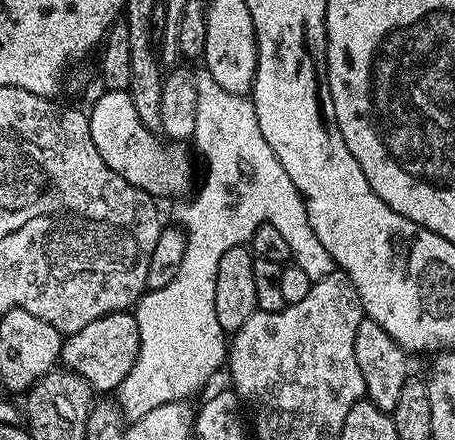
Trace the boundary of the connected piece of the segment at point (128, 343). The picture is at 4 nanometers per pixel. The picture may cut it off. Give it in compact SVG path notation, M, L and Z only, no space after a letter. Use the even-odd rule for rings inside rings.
M133 312L109 313L100 319L92 319L88 327L69 334L62 343L61 364L79 373L92 388L102 395L117 390L120 382L132 371L132 363L138 361L140 351L140 327Z

